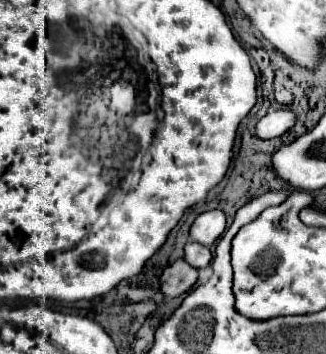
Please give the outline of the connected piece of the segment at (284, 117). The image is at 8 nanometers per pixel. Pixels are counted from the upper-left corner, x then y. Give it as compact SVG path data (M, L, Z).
M276 111L276 113L268 113L264 115L256 127L254 127L254 135L258 139L274 139L278 135L282 135L284 131L288 131L296 121L296 115L290 111Z

